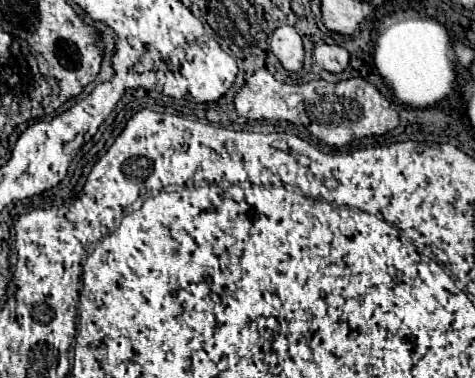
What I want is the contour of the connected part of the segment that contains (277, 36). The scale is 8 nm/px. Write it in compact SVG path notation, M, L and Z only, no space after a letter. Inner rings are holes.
M294 26L276 28L274 34L272 34L270 48L286 70L296 72L296 70L302 68L304 46L302 46L302 38L300 38L300 34L296 32Z

